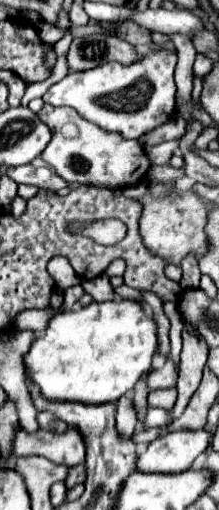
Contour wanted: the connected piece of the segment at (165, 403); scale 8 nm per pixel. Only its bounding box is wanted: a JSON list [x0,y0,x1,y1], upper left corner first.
[148,387,176,409]

